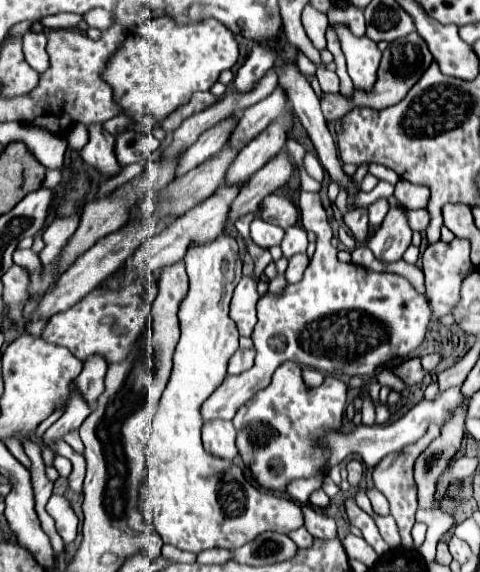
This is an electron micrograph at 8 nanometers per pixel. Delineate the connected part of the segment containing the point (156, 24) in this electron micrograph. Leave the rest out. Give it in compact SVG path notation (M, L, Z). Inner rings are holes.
M155 18L129 30L125 46L111 58L103 78L113 86L125 114L133 118L129 128L147 134L179 104L187 102L193 92L209 90L223 70L233 68L237 58L239 48L233 32L217 20L177 26L171 18Z

